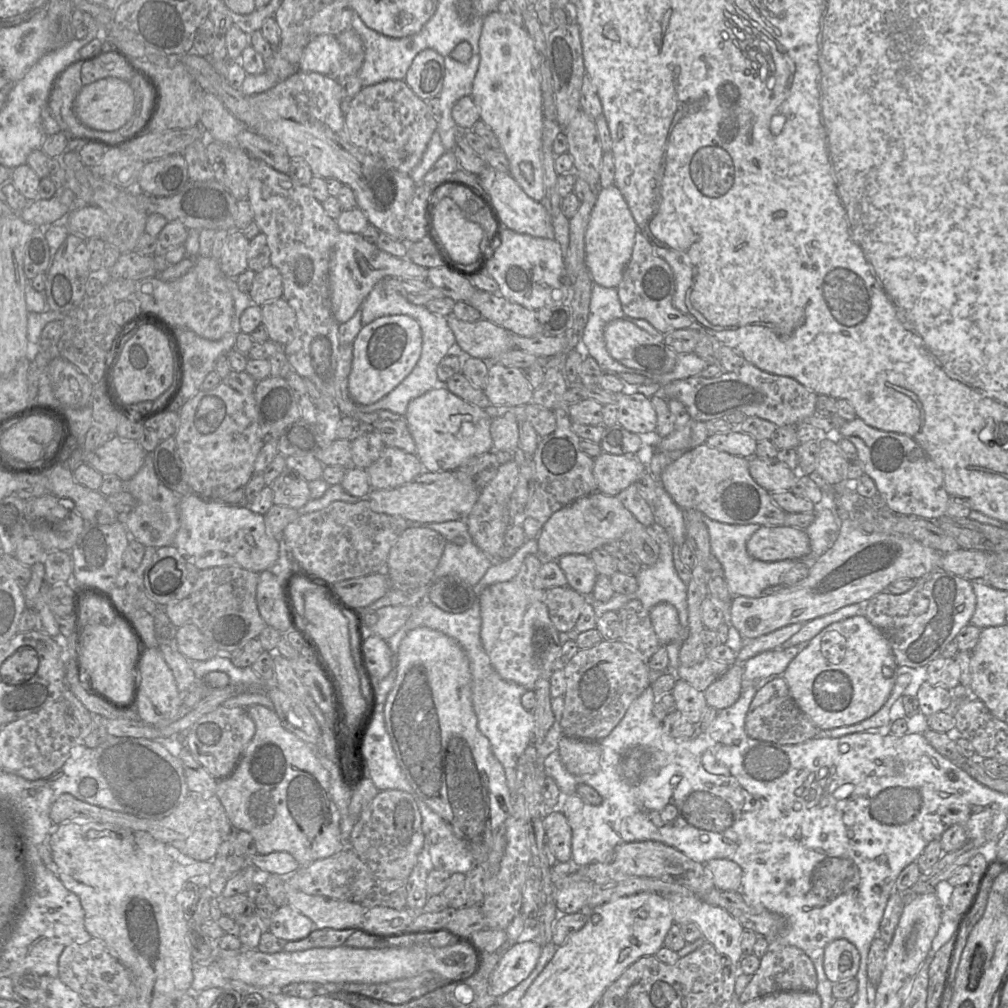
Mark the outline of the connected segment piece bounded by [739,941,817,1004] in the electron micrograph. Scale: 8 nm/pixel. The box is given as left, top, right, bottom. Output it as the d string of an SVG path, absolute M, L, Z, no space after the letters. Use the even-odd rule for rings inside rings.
M769 941L765 955L760 959L758 970L739 996L741 1004L778 992L814 992L817 988L817 973L807 954L795 947Z

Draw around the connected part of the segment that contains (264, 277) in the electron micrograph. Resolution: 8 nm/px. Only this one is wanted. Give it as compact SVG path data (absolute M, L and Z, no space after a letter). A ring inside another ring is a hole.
M269 264L256 272L248 292L251 303L262 306L283 296L283 280L280 271Z

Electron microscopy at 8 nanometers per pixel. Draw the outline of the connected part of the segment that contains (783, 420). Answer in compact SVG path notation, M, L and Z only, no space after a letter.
M750 363L714 378L693 376L674 380L664 385L660 394L666 400L681 402L693 420L707 422L742 412L746 417L768 420L776 427L797 426L813 416L818 396L791 377L765 372Z

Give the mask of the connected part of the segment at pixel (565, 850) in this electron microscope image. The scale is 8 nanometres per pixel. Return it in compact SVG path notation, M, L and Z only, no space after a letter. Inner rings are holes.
M552 811L543 819L549 846L557 862L571 859L571 827L562 811Z

